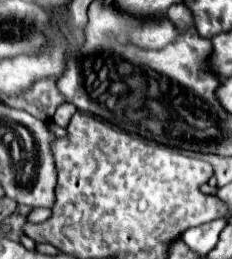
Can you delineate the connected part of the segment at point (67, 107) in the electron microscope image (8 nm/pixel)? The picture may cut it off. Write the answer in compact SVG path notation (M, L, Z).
M64 103L57 108L54 116L52 117L52 122L58 124L58 126L62 128L66 128L70 118L76 111L77 108L73 104Z

